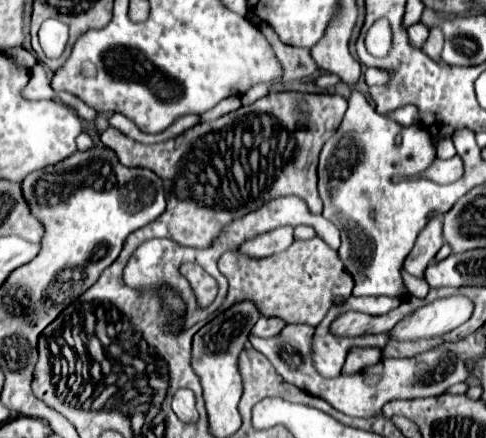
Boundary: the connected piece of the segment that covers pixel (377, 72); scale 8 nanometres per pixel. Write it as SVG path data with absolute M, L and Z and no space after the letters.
M367 68L367 72L365 72L365 82L369 84L369 86L385 86L385 84L389 84L389 80L391 80L391 74L385 70L381 70L381 68Z

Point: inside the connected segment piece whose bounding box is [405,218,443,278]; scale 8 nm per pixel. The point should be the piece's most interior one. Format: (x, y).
(428, 243)

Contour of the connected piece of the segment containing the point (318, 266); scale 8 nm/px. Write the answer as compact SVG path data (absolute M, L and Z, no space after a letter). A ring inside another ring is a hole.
M319 238L293 242L285 252L259 260L239 252L225 252L219 258L219 270L229 280L229 294L221 306L221 312L237 302L249 300L257 306L261 316L277 316L287 324L317 326L333 306L333 298L344 296L347 299L354 287L353 278L343 268L337 252Z

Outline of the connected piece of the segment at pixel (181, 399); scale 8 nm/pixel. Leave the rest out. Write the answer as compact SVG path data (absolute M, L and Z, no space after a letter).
M183 388L173 396L173 412L183 422L195 422L199 418L199 414L195 410L195 398L193 398L191 390Z

